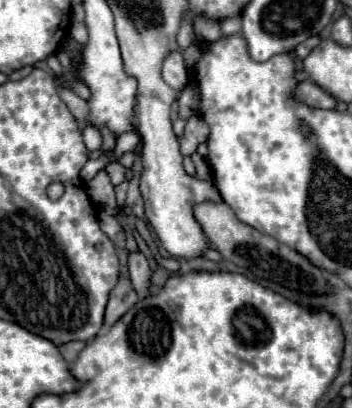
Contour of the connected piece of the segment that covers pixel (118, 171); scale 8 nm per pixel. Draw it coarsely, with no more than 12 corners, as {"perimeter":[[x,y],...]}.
{"perimeter":[[119,163],[105,167],[113,185],[123,181],[125,169]]}

